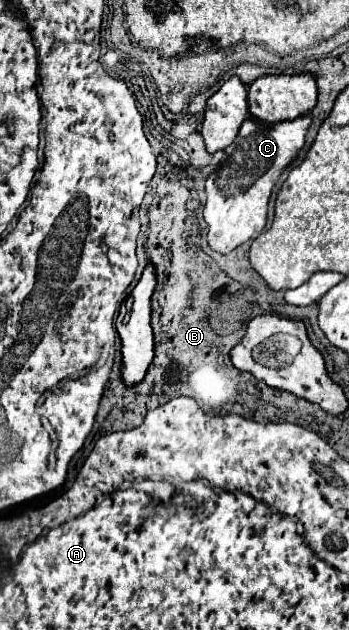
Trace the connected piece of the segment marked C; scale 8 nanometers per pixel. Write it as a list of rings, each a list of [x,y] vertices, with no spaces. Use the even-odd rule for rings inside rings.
[[[309,115],[273,125],[253,117],[243,121],[235,141],[225,149],[225,159],[221,161],[219,173],[211,173],[205,185],[207,203],[203,209],[203,219],[209,225],[207,241],[213,251],[231,253],[235,247],[255,239],[263,231],[273,185],[305,145],[305,133],[309,125]]]

